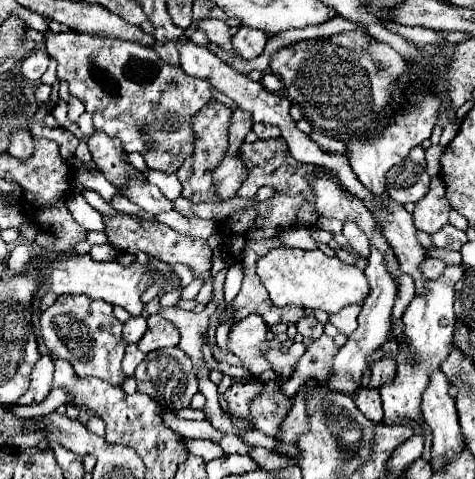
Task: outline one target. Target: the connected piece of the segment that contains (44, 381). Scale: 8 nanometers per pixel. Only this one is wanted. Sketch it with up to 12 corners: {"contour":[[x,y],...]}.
{"contour":[[43,355],[31,373],[19,405],[37,405],[53,381],[53,361]]}

